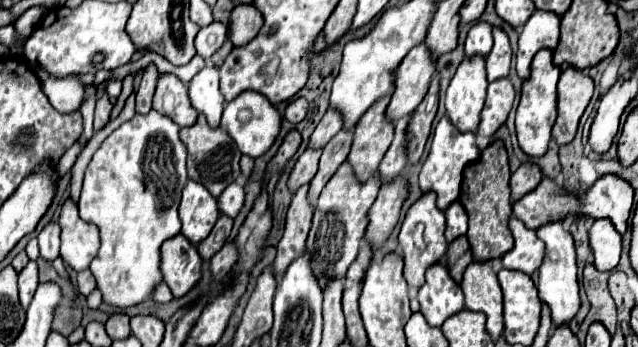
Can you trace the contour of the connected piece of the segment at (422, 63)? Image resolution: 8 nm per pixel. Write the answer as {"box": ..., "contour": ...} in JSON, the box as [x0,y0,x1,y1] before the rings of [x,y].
{"box":[386,44,434,122],"contour":[[[424,44],[414,46],[400,66],[394,70],[394,94],[386,108],[386,118],[390,122],[400,120],[400,116],[410,116],[422,102],[430,78],[434,74],[434,58]]]}

